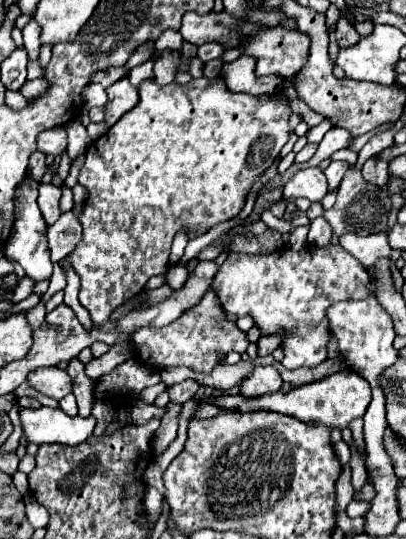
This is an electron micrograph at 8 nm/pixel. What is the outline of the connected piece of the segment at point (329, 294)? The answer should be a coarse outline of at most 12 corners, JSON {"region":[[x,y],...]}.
{"region":[[340,245],[230,253],[226,313],[284,331],[286,369],[326,359],[326,309],[370,295]]}

